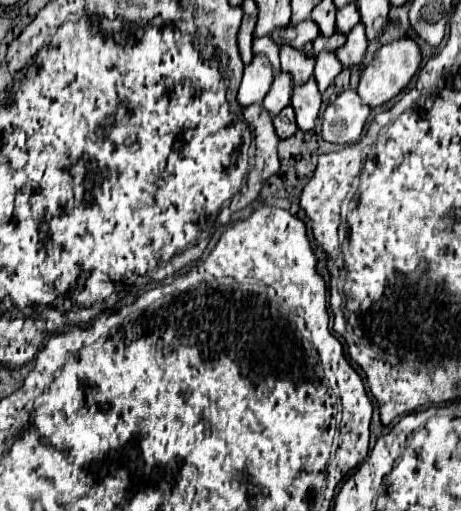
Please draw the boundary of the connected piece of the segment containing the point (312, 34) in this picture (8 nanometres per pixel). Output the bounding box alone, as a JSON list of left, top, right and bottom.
[291,20,319,48]

